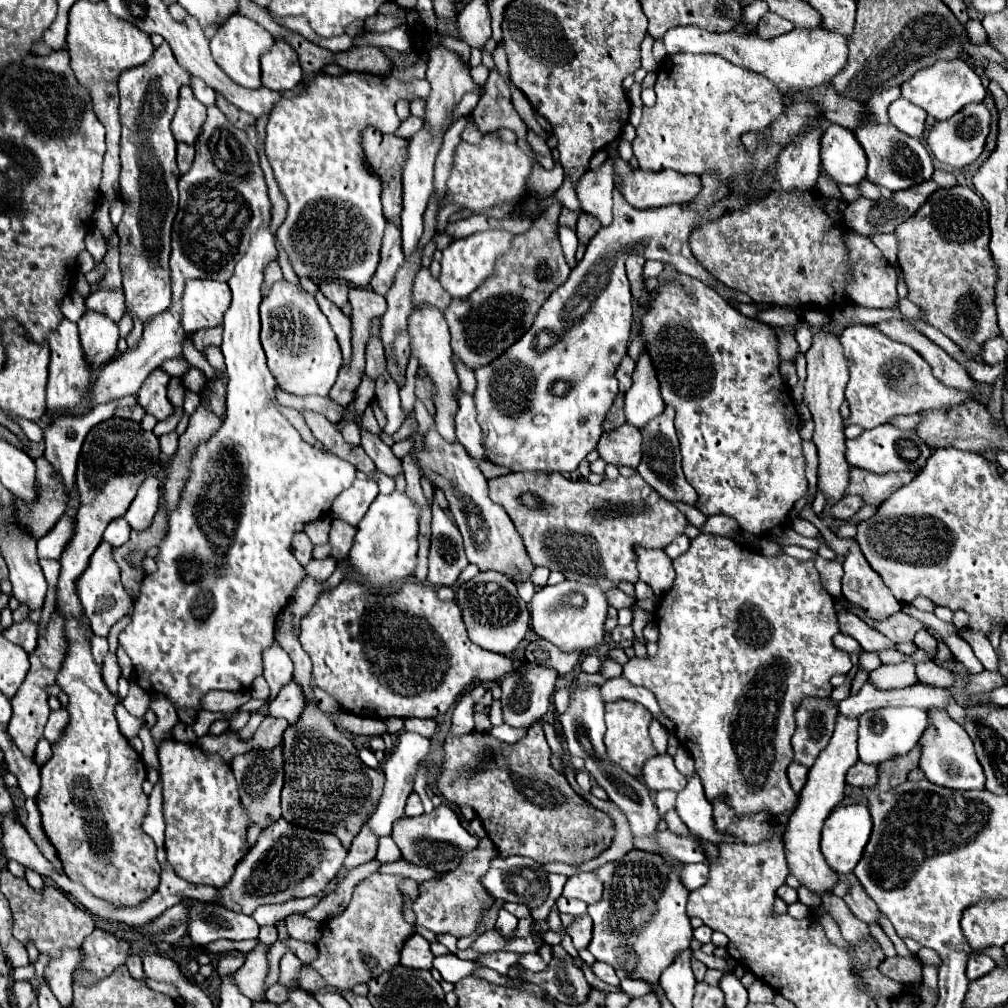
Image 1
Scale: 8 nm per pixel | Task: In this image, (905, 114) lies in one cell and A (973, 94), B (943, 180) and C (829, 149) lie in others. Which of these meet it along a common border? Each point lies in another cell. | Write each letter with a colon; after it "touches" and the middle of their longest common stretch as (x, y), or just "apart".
A: touches (915, 103)
B: apart
C: apart

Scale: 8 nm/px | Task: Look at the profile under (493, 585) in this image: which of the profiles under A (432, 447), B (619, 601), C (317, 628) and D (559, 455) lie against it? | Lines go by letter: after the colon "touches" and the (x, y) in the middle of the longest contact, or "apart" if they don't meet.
A: touches (500, 573)
B: apart
C: touches (469, 636)
D: apart

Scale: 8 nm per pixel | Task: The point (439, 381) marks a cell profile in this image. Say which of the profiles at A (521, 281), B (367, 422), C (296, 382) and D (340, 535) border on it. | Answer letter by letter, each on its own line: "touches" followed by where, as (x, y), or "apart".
A: touches (449, 333)
B: apart
C: apart
D: apart

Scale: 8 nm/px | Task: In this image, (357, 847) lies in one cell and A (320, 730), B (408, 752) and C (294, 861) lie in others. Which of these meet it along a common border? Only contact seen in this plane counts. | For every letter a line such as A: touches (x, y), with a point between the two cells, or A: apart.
A: touches (356, 835)
B: touches (373, 830)
C: touches (345, 857)

